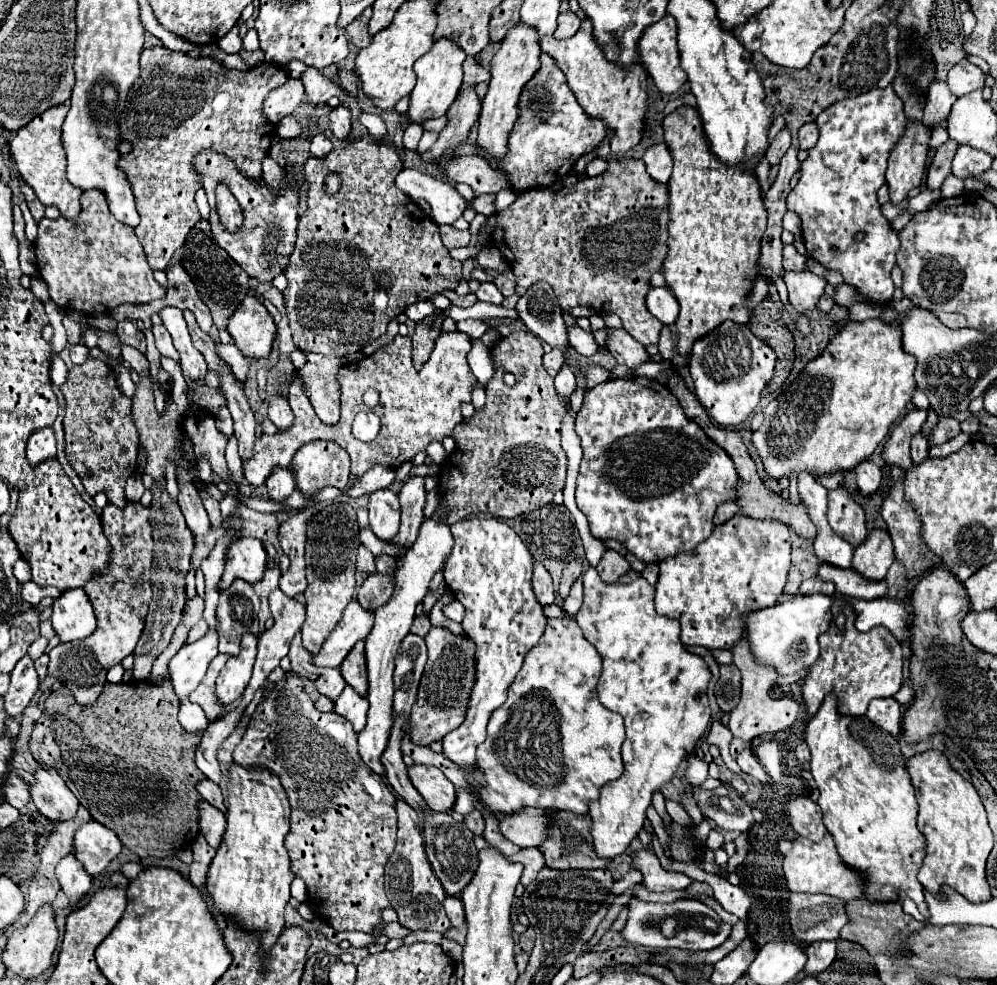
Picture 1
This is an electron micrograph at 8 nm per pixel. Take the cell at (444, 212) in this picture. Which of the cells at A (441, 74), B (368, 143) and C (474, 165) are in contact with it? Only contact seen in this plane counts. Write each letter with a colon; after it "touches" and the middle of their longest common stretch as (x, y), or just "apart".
A: apart
B: touches (402, 190)
C: touches (456, 188)

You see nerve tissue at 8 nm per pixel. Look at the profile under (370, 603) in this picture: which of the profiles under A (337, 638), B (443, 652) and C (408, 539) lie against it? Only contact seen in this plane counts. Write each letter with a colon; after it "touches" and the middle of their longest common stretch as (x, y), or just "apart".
A: touches (362, 605)
B: apart
C: apart

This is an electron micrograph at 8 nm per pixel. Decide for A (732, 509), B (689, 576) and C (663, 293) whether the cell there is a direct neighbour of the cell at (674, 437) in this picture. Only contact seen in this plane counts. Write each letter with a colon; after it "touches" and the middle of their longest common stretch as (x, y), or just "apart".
A: touches (716, 509)
B: touches (688, 551)
C: apart

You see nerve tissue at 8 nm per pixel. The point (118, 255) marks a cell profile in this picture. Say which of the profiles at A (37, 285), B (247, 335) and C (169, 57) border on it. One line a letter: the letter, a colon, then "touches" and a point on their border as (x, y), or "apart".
A: touches (46, 286)
B: apart
C: touches (143, 249)

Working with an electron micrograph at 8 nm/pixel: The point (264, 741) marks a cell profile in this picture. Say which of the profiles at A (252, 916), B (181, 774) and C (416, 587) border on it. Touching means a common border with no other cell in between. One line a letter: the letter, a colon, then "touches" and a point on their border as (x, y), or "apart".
A: touches (288, 802)
B: apart
C: touches (364, 761)

